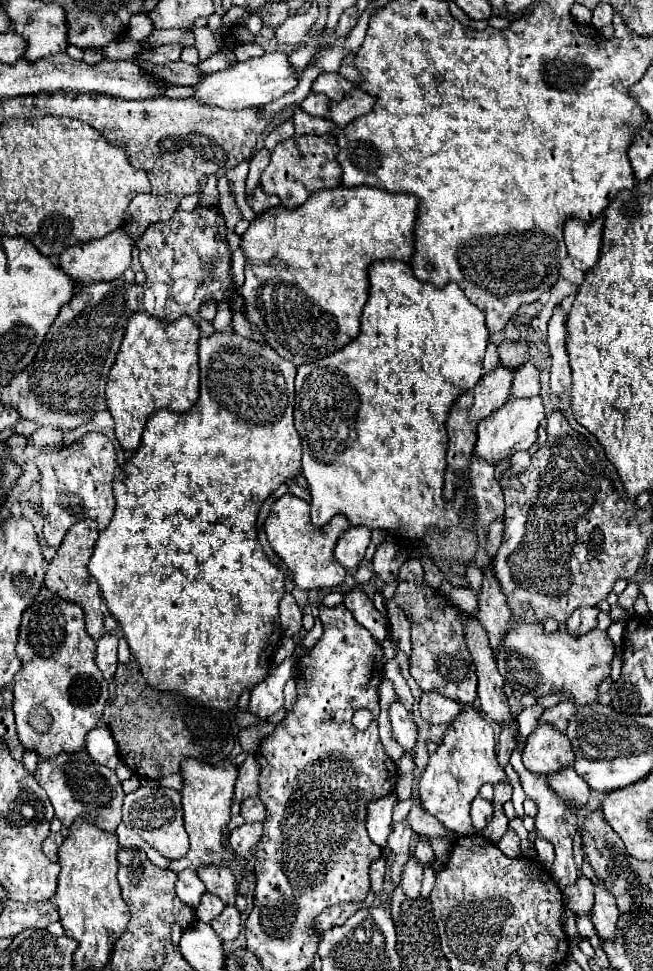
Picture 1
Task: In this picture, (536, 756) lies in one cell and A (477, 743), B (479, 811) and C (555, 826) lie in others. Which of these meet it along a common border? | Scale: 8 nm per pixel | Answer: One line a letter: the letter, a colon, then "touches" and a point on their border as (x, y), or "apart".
A: apart
B: apart
C: touches (526, 766)

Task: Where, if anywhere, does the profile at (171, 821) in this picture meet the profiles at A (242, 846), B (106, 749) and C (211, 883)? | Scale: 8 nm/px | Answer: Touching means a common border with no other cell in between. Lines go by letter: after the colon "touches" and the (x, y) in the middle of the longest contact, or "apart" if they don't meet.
A: apart
B: apart
C: apart

